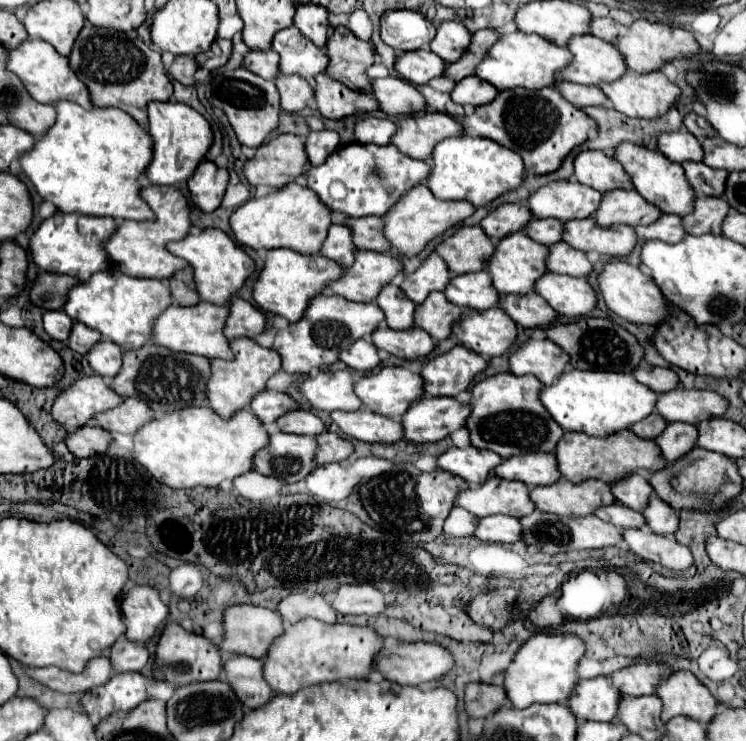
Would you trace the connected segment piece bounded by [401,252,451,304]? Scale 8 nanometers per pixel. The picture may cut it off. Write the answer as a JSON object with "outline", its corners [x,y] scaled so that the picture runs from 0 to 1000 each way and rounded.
{"outline":[[[580,340],[559,367],[548,370],[548,375],[543,375],[543,381],[538,383],[540,394],[556,408],[556,410],[564,410],[575,394],[594,394],[602,383],[602,362],[597,356],[597,351]]]}

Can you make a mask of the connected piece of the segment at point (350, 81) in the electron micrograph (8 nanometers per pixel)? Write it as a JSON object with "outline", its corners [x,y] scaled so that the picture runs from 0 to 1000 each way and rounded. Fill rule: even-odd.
{"outline":[[[452,35],[446,40],[446,46],[441,49],[438,57],[438,73],[441,73],[441,89],[438,89],[438,100],[454,111],[460,111],[462,116],[473,119],[473,121],[489,121],[497,124],[497,105],[492,103],[492,92],[500,89],[500,76],[503,76],[503,65],[497,57],[487,57],[481,54],[468,38],[462,35]]]}

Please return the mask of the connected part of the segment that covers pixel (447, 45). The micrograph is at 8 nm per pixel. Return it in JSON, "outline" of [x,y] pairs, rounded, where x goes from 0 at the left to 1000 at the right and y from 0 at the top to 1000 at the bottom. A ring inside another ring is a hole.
{"outline":[[[594,30],[586,38],[586,49],[578,57],[578,67],[594,81],[607,84],[626,70],[631,59],[631,43],[618,30]]]}

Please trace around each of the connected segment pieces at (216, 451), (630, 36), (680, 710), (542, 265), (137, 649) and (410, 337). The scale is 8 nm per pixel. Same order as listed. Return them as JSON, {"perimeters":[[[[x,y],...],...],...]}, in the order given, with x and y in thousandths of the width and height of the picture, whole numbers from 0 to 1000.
{"perimeters":[[[[267,548],[267,551],[245,551],[243,556],[227,556],[216,559],[202,572],[194,572],[184,586],[181,586],[181,621],[194,629],[208,648],[216,653],[224,653],[229,659],[261,659],[261,656],[275,656],[275,659],[291,659],[299,648],[312,648],[334,634],[339,634],[339,615],[355,605],[361,596],[361,583],[355,575],[347,570],[336,553],[323,553],[312,564],[299,567],[291,556],[286,556],[280,548]]],[[[854,27],[849,35],[843,35],[830,49],[830,54],[824,57],[824,62],[840,76],[843,94],[857,97],[857,100],[881,97],[897,81],[937,73],[937,59],[934,59],[934,54],[932,54],[932,49],[926,43],[902,38],[897,32],[875,32],[875,30],[867,30],[867,27]]],[[[899,907],[897,918],[881,923],[878,937],[889,947],[886,969],[891,974],[913,964],[948,977],[958,966],[958,942],[926,907]]],[[[690,313],[690,316],[682,316],[677,318],[661,345],[655,348],[653,354],[653,364],[661,375],[661,386],[669,397],[693,397],[693,399],[704,399],[704,397],[712,397],[717,391],[717,381],[733,367],[733,343],[736,343],[736,335],[712,324],[709,318],[704,318],[701,313]]],[[[160,861],[146,874],[146,891],[149,891],[149,901],[154,910],[186,907],[197,896],[197,888],[200,888],[200,880],[194,872],[186,872],[168,861]]],[[[511,440],[500,448],[497,459],[508,472],[519,472],[521,478],[543,486],[570,483],[583,472],[583,459],[572,453],[572,448],[564,443],[532,448],[519,440]]]]}

